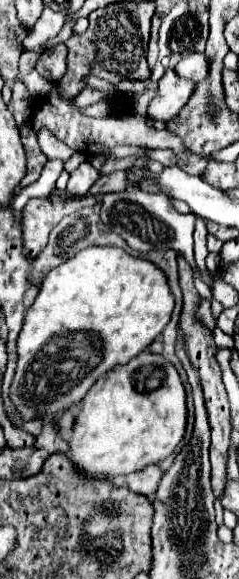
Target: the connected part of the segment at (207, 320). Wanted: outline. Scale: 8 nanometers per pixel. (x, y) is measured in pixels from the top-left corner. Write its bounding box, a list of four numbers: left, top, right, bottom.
[197,298,215,330]

